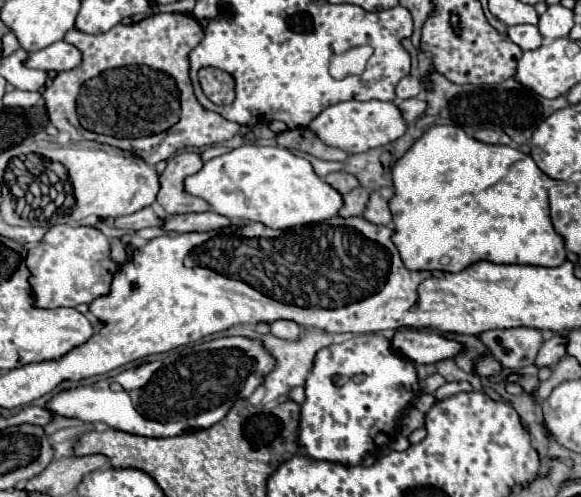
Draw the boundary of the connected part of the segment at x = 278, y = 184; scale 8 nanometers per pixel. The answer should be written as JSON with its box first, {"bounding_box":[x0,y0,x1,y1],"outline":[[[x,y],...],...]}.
{"bounding_box":[186,146,342,230],"outline":[[[240,146],[208,160],[200,172],[186,178],[186,192],[204,198],[216,214],[232,222],[260,222],[280,230],[324,222],[342,208],[342,194],[318,178],[306,158],[280,146]]]}

